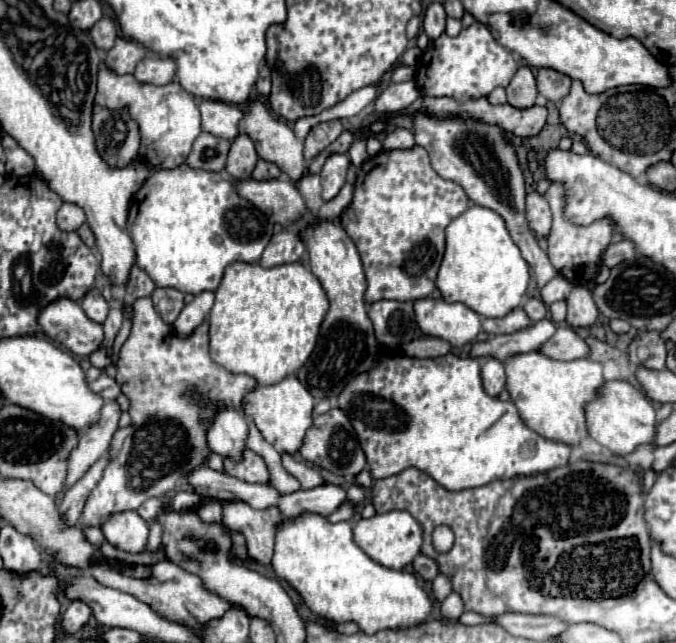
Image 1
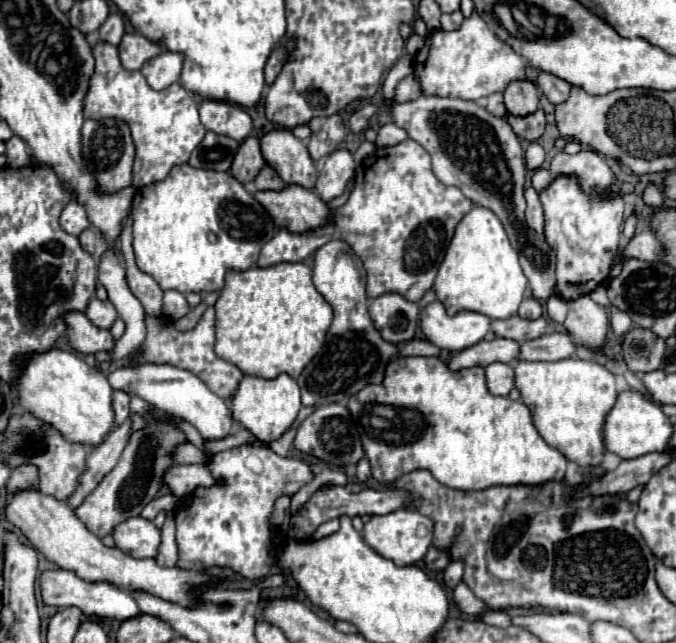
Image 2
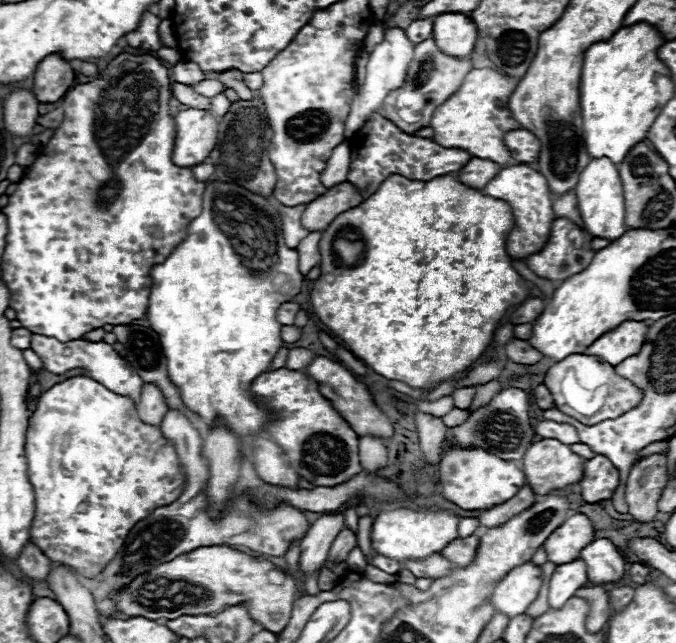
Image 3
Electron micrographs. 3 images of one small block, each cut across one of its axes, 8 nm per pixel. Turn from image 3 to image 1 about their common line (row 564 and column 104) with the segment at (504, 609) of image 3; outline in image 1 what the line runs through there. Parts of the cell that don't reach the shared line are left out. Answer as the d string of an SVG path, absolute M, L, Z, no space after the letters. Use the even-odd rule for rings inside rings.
M134 510L110 514L100 524L100 530L114 548L132 554L142 552L148 540L148 522L142 520Z

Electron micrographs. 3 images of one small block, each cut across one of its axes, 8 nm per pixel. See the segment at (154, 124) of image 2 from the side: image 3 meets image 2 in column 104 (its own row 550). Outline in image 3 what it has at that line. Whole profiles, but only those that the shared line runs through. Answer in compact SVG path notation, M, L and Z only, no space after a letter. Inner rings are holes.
M74 376L68 378L60 384L54 384L48 392L40 394L36 408L30 416L30 426L26 432L26 464L28 464L28 480L34 488L34 502L36 502L36 512L34 512L34 520L30 526L30 536L32 542L38 544L42 548L42 552L52 560L52 562L60 562L66 564L70 568L74 568L78 574L82 574L84 578L96 578L106 564L114 558L114 554L122 548L128 532L134 528L136 522L144 520L146 516L150 516L150 512L154 512L158 506L168 506L174 500L180 498L182 490L184 490L184 474L180 470L180 460L178 460L178 452L174 448L174 444L170 440L166 440L166 436L160 432L160 428L154 428L150 424L142 424L142 420L138 418L136 406L128 396L120 396L112 390L108 390L106 386L102 386L100 382L88 378L88 376Z

